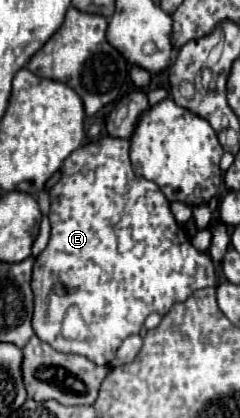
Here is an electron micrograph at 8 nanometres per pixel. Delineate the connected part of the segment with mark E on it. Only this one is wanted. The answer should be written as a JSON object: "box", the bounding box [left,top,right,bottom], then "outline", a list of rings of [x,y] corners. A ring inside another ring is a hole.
{"box":[33,136,217,364],"outline":[[[105,136],[97,142],[91,142],[87,146],[81,146],[77,150],[73,150],[63,164],[63,174],[61,180],[51,186],[49,190],[51,196],[51,212],[49,212],[49,220],[51,220],[51,238],[47,248],[35,258],[35,266],[33,266],[33,294],[35,294],[35,312],[33,312],[33,330],[35,334],[47,342],[51,348],[63,352],[63,354],[81,354],[85,358],[89,358],[95,364],[109,364],[115,358],[117,348],[121,346],[121,342],[133,334],[139,334],[145,318],[153,312],[165,316],[167,310],[171,310],[171,306],[175,302],[183,302],[187,300],[195,290],[199,288],[207,288],[207,286],[215,286],[217,278],[215,278],[215,268],[211,258],[205,252],[199,252],[189,236],[183,232],[183,228],[177,224],[171,208],[169,208],[169,200],[165,198],[165,194],[159,190],[159,186],[143,176],[135,176],[131,162],[129,162],[129,140],[123,138],[113,138],[113,136]]]}

